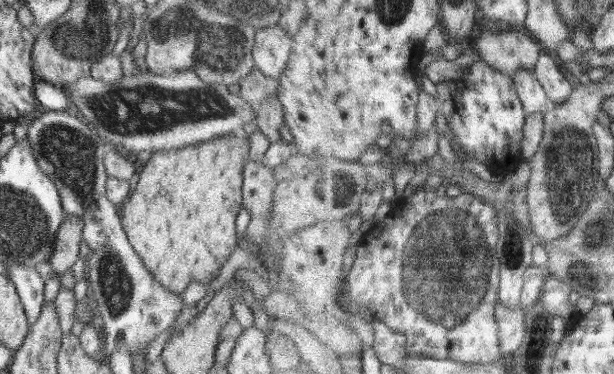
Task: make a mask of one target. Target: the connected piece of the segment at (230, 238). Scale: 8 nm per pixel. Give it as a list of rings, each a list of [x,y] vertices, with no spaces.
[[[242,134],[239,136],[230,136],[228,140],[220,138],[216,141],[202,142],[186,145],[179,149],[172,148],[170,150],[152,153],[148,161],[144,162],[143,170],[139,175],[136,188],[134,188],[134,191],[131,192],[132,194],[128,196],[126,202],[122,205],[121,224],[128,238],[128,242],[130,242],[134,252],[138,254],[138,257],[146,265],[146,270],[152,274],[152,280],[156,280],[156,282],[162,284],[166,290],[174,292],[176,296],[181,296],[191,282],[199,282],[206,286],[208,283],[212,282],[212,280],[216,280],[215,276],[218,276],[222,265],[230,258],[235,250],[238,244],[236,217],[243,205],[243,170],[247,158],[249,158],[249,150],[248,137],[246,134]]]

